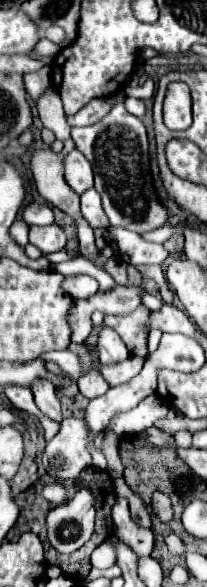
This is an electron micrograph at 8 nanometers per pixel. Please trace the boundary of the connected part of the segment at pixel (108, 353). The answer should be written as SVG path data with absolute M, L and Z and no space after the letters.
M103 325L103 329L99 331L97 351L99 351L101 363L117 363L117 361L123 361L125 357L129 357L127 345L121 341L117 331L107 325Z

